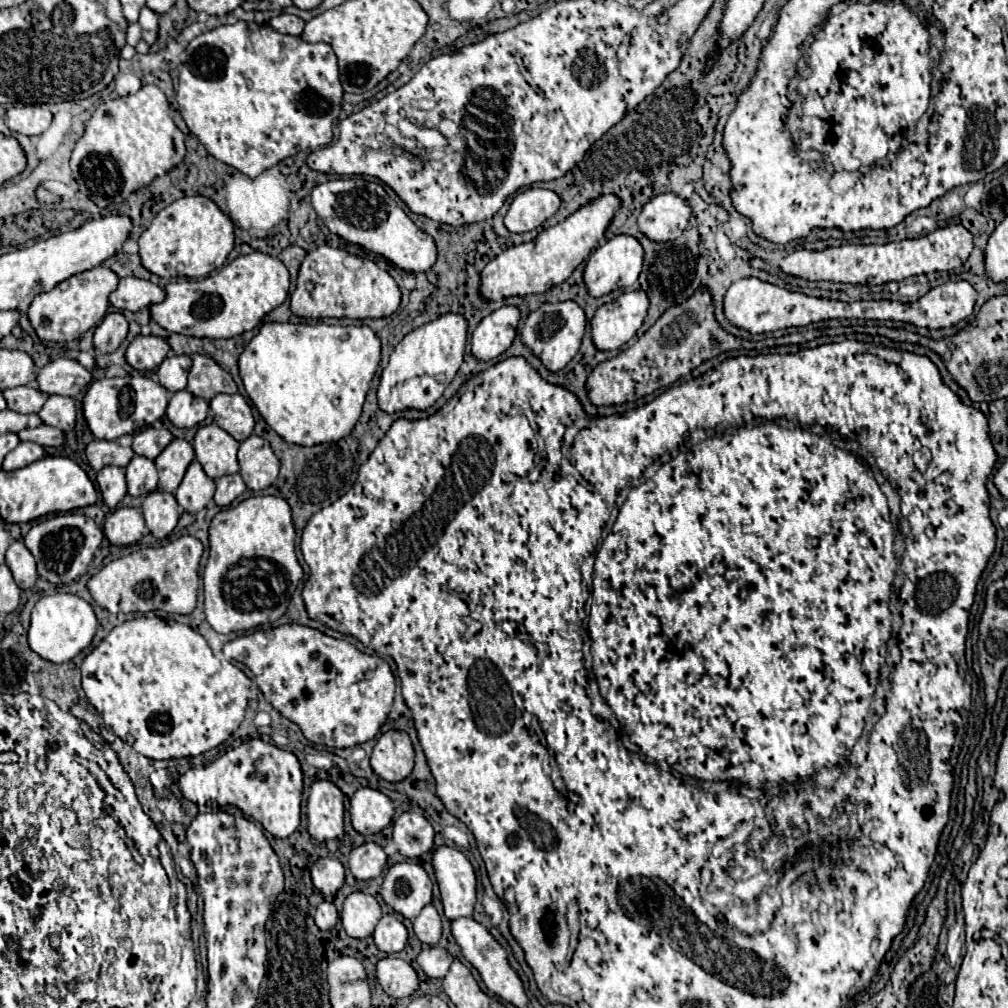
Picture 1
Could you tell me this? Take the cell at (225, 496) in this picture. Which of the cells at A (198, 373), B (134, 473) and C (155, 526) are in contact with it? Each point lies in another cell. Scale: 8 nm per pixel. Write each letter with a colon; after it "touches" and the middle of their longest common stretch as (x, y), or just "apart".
A: apart
B: apart
C: apart

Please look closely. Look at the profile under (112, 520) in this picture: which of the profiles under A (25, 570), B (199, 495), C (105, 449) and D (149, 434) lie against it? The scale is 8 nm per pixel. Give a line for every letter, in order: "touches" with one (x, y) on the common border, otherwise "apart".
A: apart
B: apart
C: apart
D: apart

